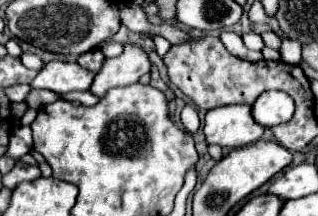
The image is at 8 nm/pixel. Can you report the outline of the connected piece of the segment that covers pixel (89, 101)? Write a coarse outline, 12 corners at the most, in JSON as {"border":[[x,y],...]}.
{"border":[[90,91],[67,93],[63,99],[94,106],[100,98]]}

